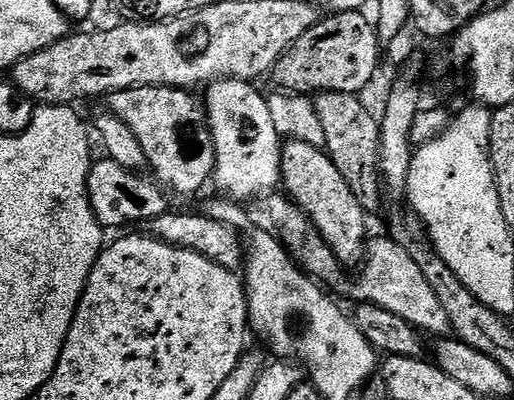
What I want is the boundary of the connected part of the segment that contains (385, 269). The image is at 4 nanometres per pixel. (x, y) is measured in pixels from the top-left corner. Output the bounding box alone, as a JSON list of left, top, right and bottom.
[351,236,452,336]

